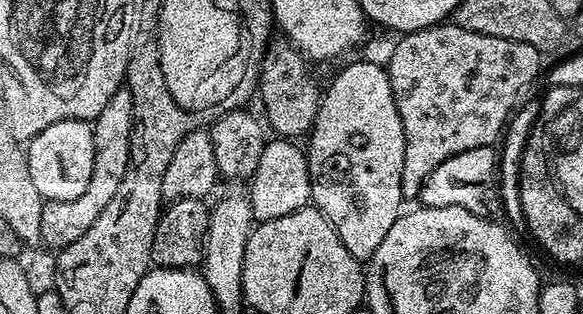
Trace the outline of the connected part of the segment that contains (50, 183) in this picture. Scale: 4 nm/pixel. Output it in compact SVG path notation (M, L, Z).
M64 120L47 126L39 135L32 137L27 144L31 182L35 182L35 190L39 190L42 201L58 200L71 202L79 198L87 190L87 182L91 182L91 166L95 158L93 149L93 125L87 120Z

